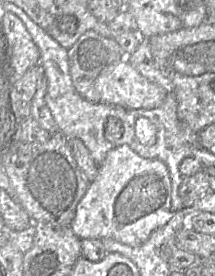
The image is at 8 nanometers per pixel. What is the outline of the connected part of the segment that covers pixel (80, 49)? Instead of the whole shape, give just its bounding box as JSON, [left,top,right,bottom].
[68,31,125,103]

